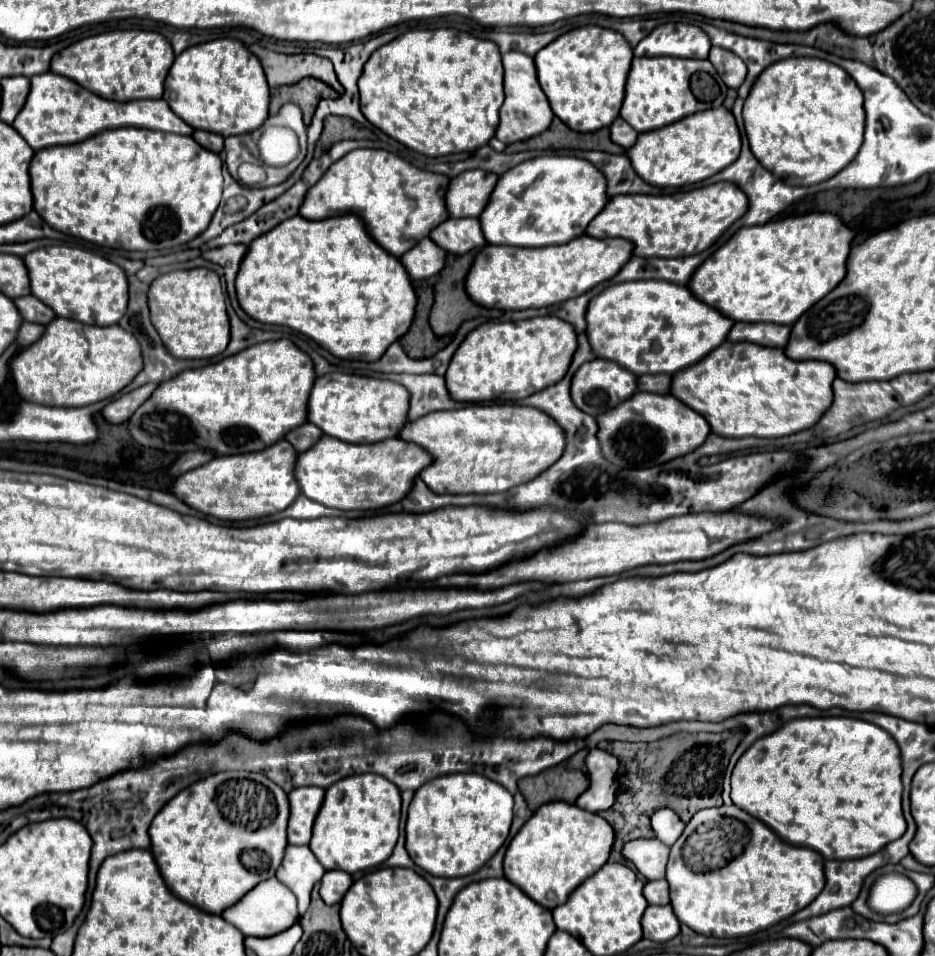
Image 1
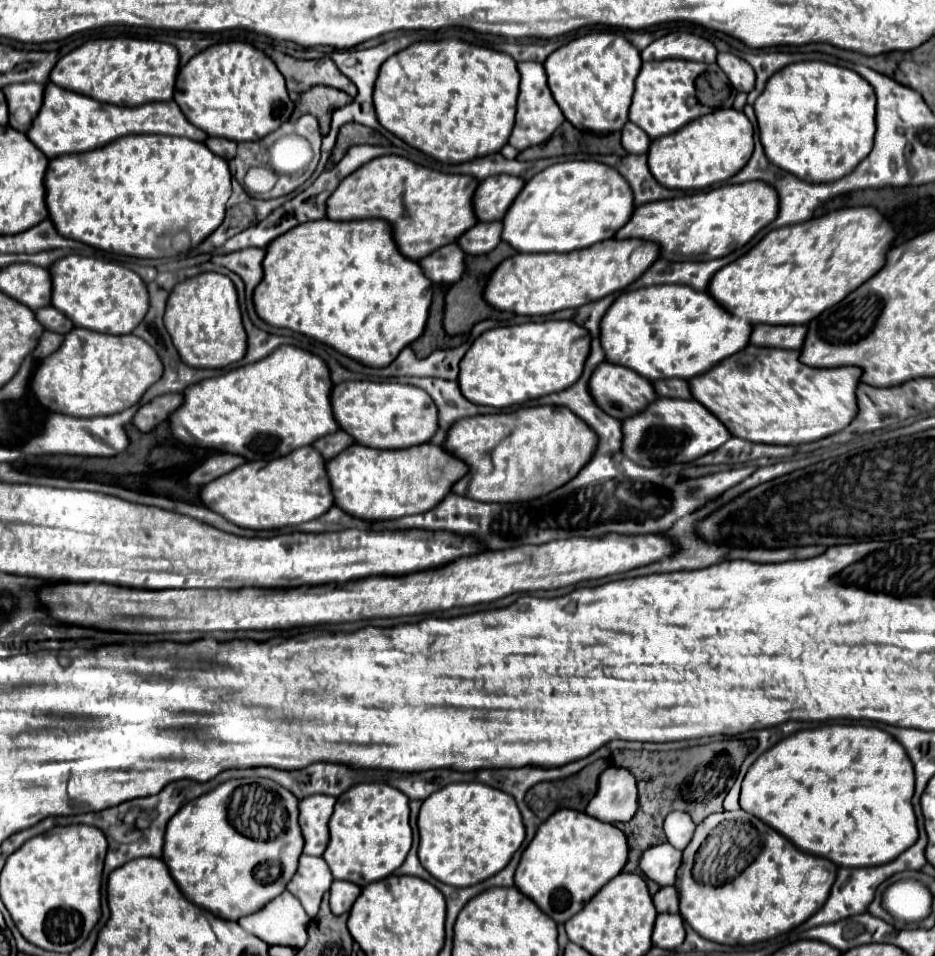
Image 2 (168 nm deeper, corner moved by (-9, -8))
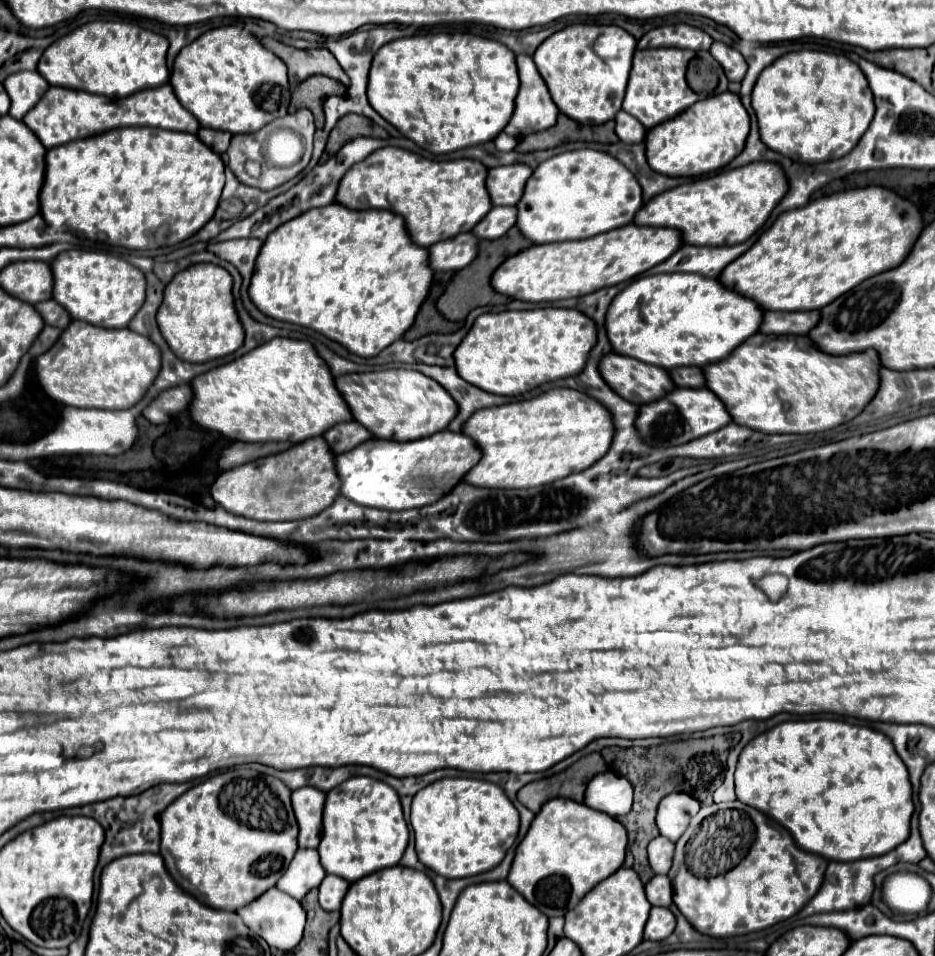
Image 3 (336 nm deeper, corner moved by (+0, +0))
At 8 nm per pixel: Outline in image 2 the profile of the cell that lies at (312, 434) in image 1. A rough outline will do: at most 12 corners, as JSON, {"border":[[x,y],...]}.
{"border":[[343,430],[319,438],[313,446],[325,460],[347,450],[355,440]]}

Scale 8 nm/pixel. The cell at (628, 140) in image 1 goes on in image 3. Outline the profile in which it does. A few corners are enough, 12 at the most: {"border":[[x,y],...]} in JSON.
{"border":[[616,114],[616,134],[622,142],[644,140],[646,128],[634,116]]}

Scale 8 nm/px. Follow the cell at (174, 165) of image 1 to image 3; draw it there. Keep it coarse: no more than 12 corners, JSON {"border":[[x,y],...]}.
{"border":[[116,128],[46,152],[46,224],[174,246],[224,162],[196,134]]}

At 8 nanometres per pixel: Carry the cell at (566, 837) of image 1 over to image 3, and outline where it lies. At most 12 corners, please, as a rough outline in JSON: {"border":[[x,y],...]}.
{"border":[[548,800],[508,882],[564,916],[622,866],[626,828]]}

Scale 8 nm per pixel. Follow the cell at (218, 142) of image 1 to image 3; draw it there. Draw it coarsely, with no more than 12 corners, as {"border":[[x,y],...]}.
{"border":[[200,128],[198,138],[214,152],[228,150],[232,134]]}

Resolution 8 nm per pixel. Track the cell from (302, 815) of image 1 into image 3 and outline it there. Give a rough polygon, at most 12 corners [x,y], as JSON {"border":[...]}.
{"border":[[304,786],[292,792],[300,826],[298,846],[318,848],[326,794]]}

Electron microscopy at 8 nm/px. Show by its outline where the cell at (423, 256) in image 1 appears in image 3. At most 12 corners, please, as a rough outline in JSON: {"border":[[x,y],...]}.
{"border":[[474,234],[428,248],[434,272],[460,270],[476,258]]}

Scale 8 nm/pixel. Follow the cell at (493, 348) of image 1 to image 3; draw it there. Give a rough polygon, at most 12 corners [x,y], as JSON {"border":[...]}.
{"border":[[574,308],[482,314],[454,352],[468,384],[518,396],[578,374]]}

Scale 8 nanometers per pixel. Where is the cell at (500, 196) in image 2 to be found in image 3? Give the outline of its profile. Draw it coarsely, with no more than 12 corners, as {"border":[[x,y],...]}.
{"border":[[526,164],[488,170],[492,206],[516,206],[532,168]]}

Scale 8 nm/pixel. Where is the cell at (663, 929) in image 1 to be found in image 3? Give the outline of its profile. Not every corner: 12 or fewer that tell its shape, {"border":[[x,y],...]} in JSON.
{"border":[[652,908],[644,940],[664,940],[676,918],[668,908]]}

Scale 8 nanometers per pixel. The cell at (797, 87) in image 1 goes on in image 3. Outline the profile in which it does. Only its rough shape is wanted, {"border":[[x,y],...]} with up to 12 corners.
{"border":[[800,50],[768,66],[752,108],[762,142],[818,164],[872,122],[862,70]]}

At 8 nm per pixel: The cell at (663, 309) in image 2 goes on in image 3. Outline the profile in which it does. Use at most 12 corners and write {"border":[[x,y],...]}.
{"border":[[698,274],[642,276],[608,306],[612,350],[724,360],[762,310]]}

